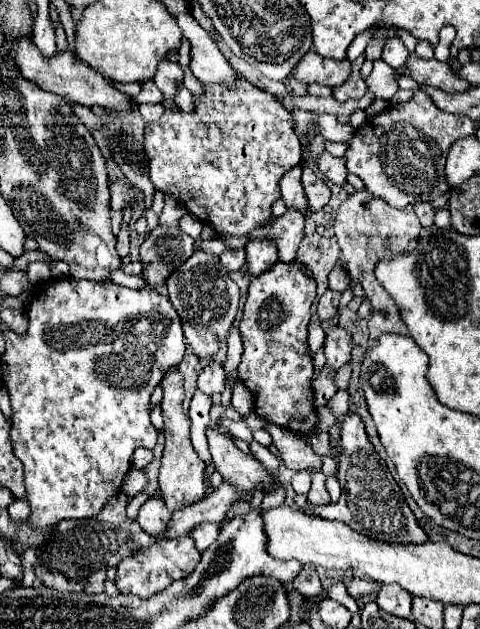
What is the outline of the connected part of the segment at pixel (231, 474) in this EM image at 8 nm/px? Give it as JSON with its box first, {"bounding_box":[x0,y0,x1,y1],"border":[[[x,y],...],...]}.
{"bounding_box":[206,426,274,492],"border":[[[212,426],[206,428],[206,438],[214,458],[214,466],[220,470],[226,482],[232,480],[232,484],[236,484],[240,492],[248,492],[248,490],[254,492],[258,486],[264,486],[266,492],[272,488],[274,480],[264,470],[264,466],[252,456],[244,454],[234,444],[232,438],[228,438],[226,434],[220,434]]]}

